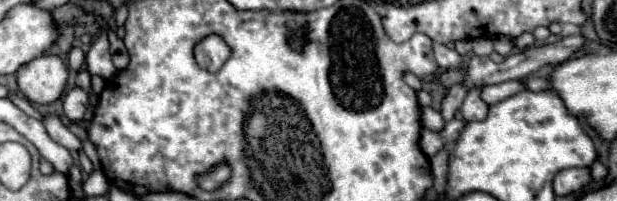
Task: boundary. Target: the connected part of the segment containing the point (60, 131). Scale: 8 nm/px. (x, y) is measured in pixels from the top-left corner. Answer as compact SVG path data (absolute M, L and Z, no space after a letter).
M51 113L43 115L43 125L45 125L49 137L51 137L55 143L59 143L59 145L63 145L63 147L67 147L67 149L71 149L71 151L73 151L73 149L75 149L75 151L81 149L81 141L65 127L65 123L63 123L57 115L51 115Z

